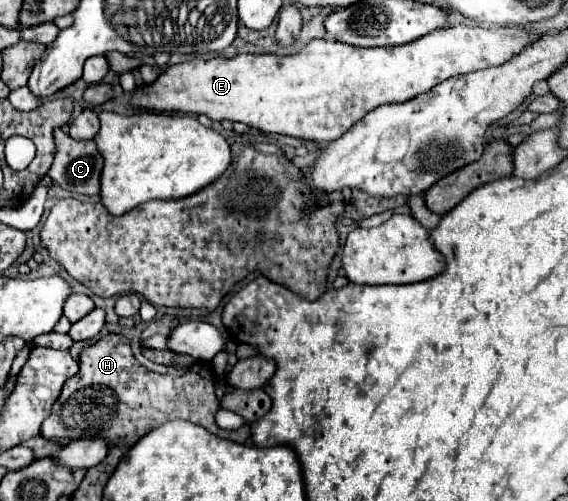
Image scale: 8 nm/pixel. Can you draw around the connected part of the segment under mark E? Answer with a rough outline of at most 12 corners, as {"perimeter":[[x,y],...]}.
{"perimeter":[[453,24],[413,44],[309,40],[197,58],[133,94],[331,142],[367,112],[499,66],[541,34]]}

